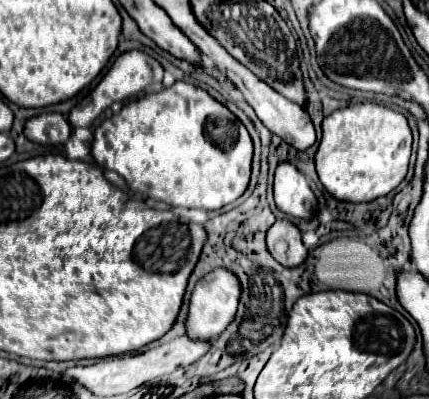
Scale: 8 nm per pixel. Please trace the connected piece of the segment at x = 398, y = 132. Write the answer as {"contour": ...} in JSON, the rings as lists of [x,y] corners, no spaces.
{"contour":[[[359,103],[333,111],[321,123],[323,137],[315,153],[319,181],[339,201],[367,203],[391,193],[407,175],[411,129],[407,119],[377,103]]]}

